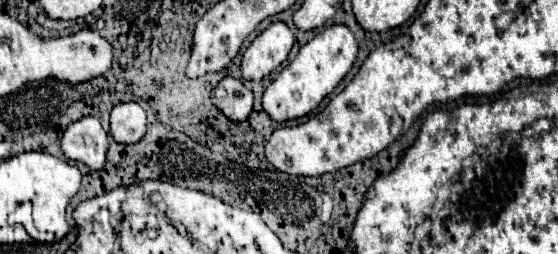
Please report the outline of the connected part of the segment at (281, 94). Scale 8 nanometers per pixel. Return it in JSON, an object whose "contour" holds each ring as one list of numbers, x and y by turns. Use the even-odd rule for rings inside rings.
{"contour":[[333,24,325,28,299,50,295,60,287,68,283,68,283,72,265,90,263,94,265,112,277,122,307,116,321,104,325,96,333,92,333,88,351,70,355,60,357,60,357,40,353,32,343,24]]}

